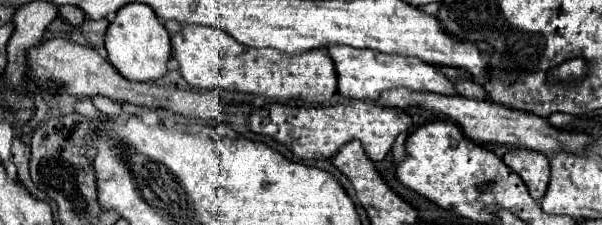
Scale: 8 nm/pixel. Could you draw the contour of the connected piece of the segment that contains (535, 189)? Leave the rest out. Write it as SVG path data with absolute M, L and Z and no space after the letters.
M513 148L503 156L503 162L523 178L529 194L535 200L541 200L545 196L549 184L549 158L543 152Z

